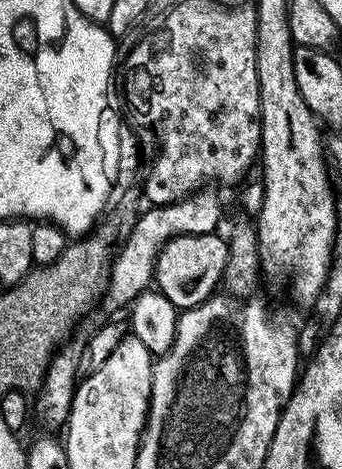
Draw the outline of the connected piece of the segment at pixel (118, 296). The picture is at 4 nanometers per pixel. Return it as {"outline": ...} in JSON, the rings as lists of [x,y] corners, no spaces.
{"outline":[[[201,189],[185,199],[179,199],[176,203],[168,203],[164,207],[147,208],[148,212],[141,214],[136,220],[134,229],[130,233],[128,240],[123,243],[116,258],[112,260],[112,272],[108,275],[108,285],[106,294],[103,296],[103,306],[108,306],[110,310],[116,311],[119,307],[127,308],[139,295],[149,290],[156,274],[156,258],[162,248],[174,237],[179,235],[211,235],[217,230],[220,223],[220,203],[211,195],[211,190]]]}

